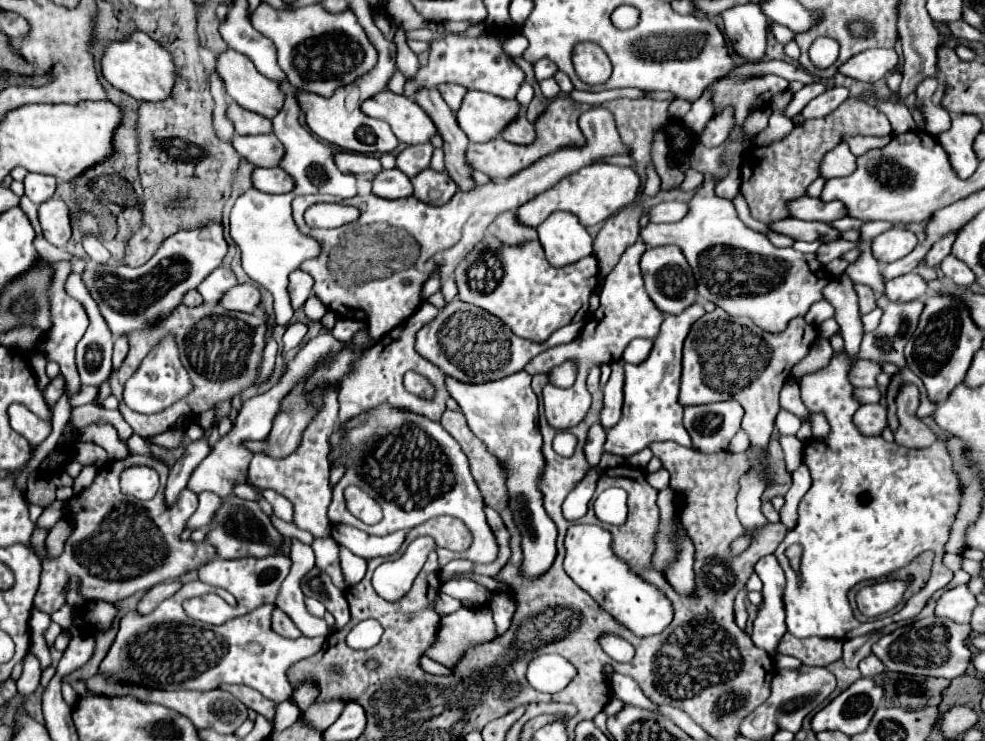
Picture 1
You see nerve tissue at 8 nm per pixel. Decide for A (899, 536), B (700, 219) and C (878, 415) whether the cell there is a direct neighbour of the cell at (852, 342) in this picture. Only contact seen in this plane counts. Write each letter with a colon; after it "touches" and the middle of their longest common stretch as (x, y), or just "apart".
A: touches (859, 347)
B: touches (824, 287)
C: apart

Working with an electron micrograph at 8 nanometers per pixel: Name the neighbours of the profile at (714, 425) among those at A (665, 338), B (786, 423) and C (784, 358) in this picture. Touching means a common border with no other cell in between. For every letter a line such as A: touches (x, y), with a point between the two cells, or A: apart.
A: touches (686, 428)
B: apart
C: touches (723, 401)

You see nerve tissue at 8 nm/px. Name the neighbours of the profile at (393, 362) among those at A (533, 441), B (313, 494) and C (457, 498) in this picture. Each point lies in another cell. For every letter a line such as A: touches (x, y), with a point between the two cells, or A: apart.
A: touches (446, 387)
B: touches (338, 406)
C: touches (391, 407)

